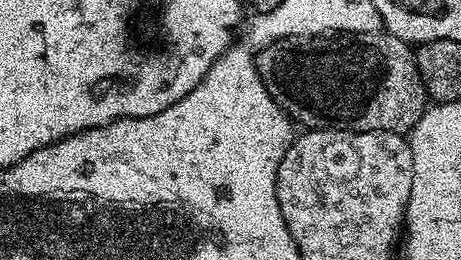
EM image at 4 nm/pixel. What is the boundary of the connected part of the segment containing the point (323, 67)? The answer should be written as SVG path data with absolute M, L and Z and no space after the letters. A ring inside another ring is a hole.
M366 32L364 34L339 34L332 33L327 37L313 38L310 45L300 41L276 42L271 47L265 48L258 55L258 70L260 79L266 85L270 97L283 109L285 115L297 124L305 123L308 129L335 129L338 131L395 131L397 133L411 132L415 123L424 116L424 112L430 106L430 96L420 76L420 70L416 64L415 50L409 44L404 43L398 37L387 33Z

